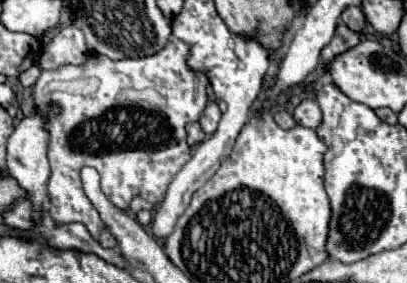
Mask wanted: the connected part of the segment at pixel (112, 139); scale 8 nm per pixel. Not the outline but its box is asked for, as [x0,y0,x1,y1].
[31,38,209,240]

